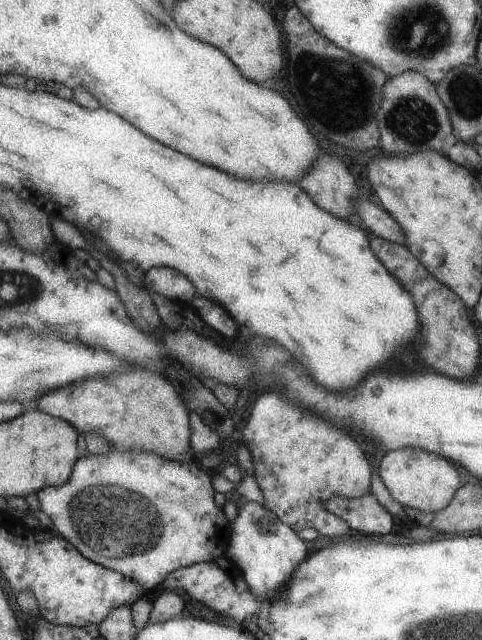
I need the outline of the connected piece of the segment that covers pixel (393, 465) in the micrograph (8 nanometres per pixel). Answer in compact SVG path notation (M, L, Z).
M416 447L388 450L380 459L377 471L389 495L399 505L418 511L435 513L444 509L460 486L460 475L441 456Z

